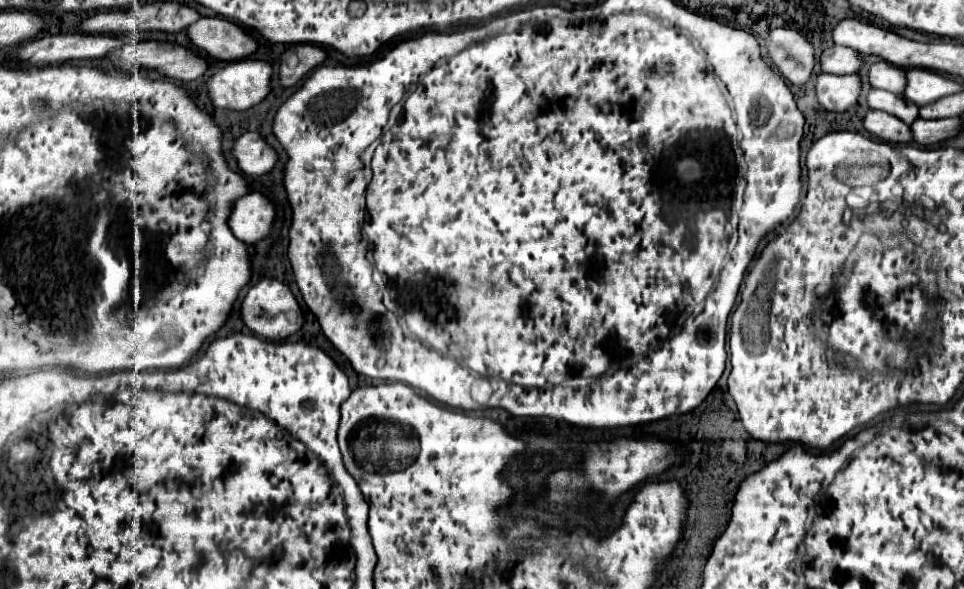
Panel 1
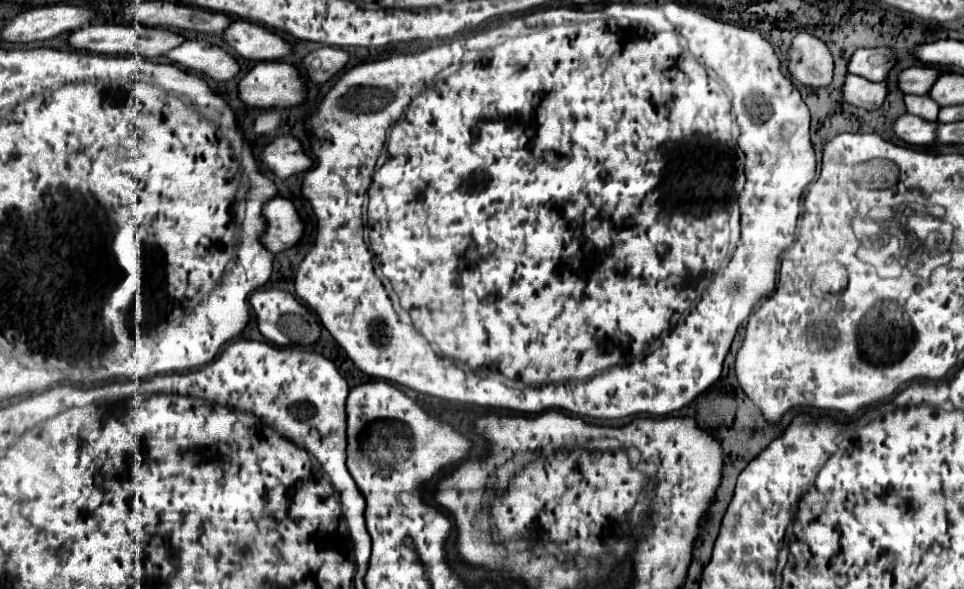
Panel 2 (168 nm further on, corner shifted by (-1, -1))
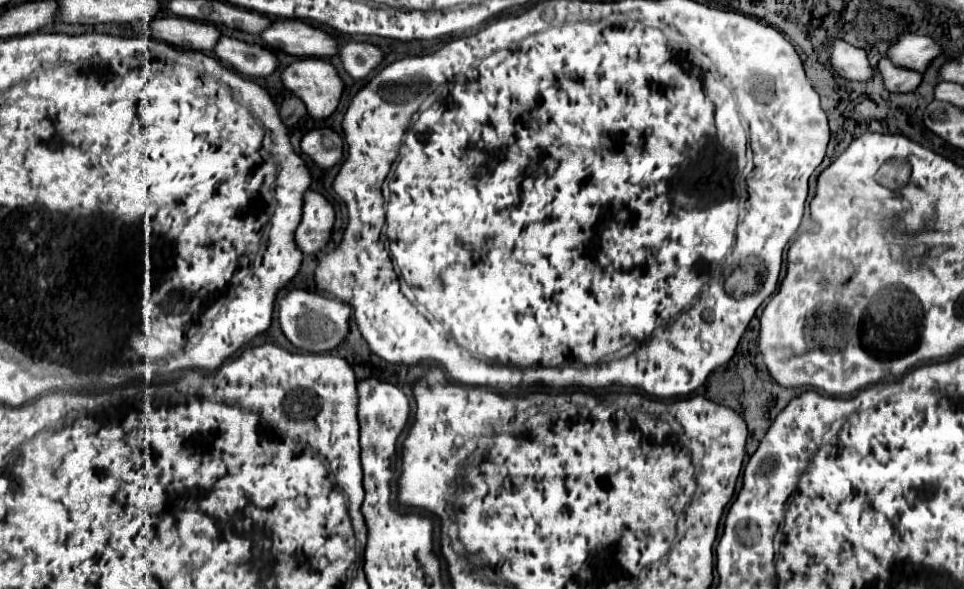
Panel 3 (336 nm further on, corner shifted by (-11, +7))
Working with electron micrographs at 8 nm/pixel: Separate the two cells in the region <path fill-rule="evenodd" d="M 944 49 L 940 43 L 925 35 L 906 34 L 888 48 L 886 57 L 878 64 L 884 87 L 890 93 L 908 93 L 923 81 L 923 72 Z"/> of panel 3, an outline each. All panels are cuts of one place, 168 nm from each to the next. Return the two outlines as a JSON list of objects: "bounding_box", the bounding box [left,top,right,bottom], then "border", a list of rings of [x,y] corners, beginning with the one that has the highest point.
[{"bounding_box":[887,34,944,72],"border":[[[906,34],[888,48],[887,59],[905,68],[925,72],[944,49],[940,43],[925,35]]]},{"bounding_box":[878,57,923,93],"border":[[[883,57],[878,64],[878,70],[884,82],[884,87],[890,93],[908,93],[918,88],[923,81],[923,73],[894,64],[891,59]]]}]

